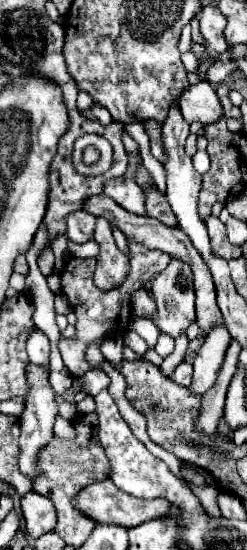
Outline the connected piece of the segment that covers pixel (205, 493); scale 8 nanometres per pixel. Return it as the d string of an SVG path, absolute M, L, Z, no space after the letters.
M188 481L188 487L192 487L192 493L196 493L202 509L206 513L210 513L210 517L220 517L220 509L216 505L216 495L218 495L218 489L210 487L210 485L192 485Z

